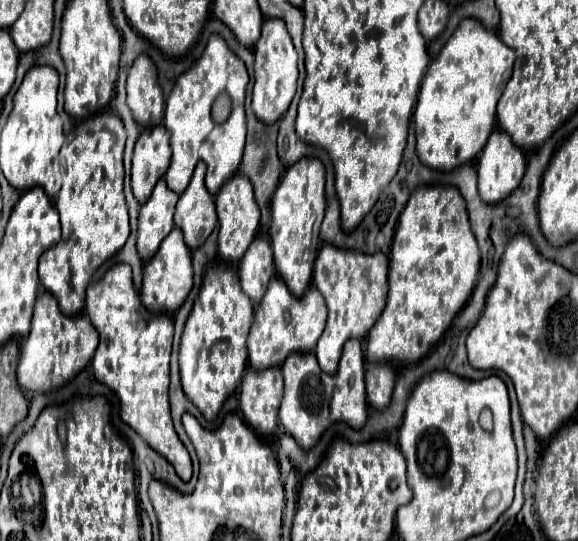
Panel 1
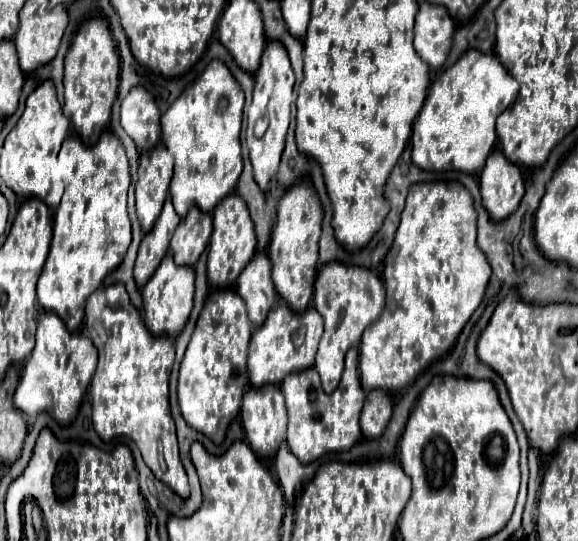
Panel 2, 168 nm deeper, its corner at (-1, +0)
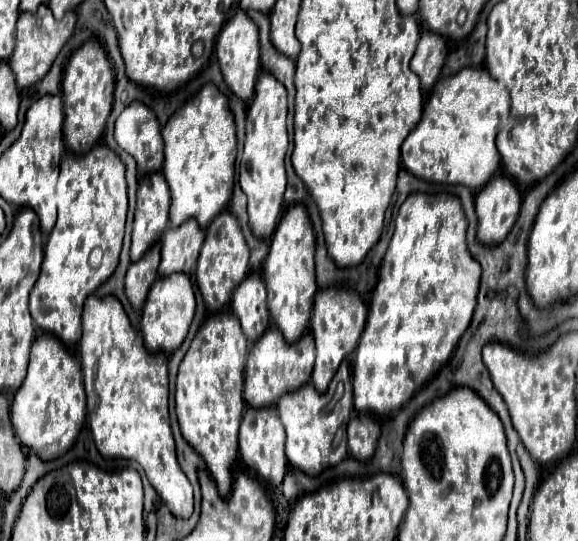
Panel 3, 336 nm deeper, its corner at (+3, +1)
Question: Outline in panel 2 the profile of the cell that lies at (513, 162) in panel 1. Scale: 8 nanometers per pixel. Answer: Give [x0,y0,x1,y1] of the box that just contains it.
[478,148,524,220]

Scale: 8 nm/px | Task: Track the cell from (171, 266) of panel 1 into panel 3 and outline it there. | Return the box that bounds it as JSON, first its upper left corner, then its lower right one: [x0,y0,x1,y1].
[140,273,196,357]

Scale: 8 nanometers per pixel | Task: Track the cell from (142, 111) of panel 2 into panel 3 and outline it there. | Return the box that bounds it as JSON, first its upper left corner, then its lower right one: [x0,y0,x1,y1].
[116,101,164,175]

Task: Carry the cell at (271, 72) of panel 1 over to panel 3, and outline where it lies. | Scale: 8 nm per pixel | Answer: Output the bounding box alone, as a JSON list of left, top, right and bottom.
[240,75,288,239]

